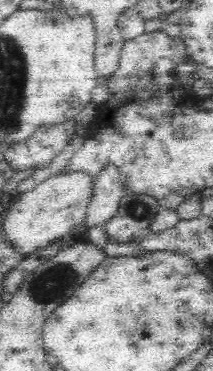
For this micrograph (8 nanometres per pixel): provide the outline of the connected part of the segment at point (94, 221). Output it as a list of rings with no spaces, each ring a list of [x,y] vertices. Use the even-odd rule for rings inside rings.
[[[113,168],[103,170],[95,180],[92,199],[86,210],[87,228],[103,227],[107,222],[112,221],[113,216],[119,212],[123,195],[117,171]]]

